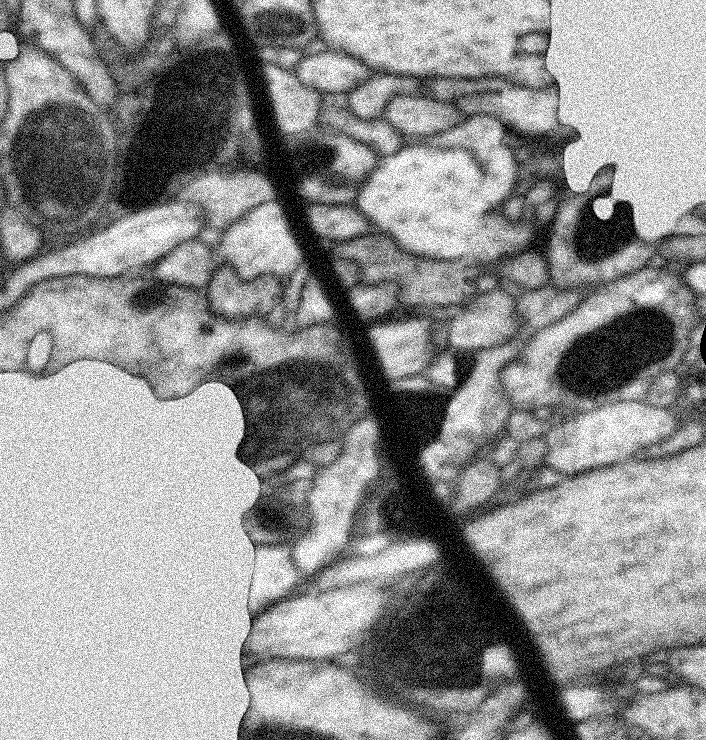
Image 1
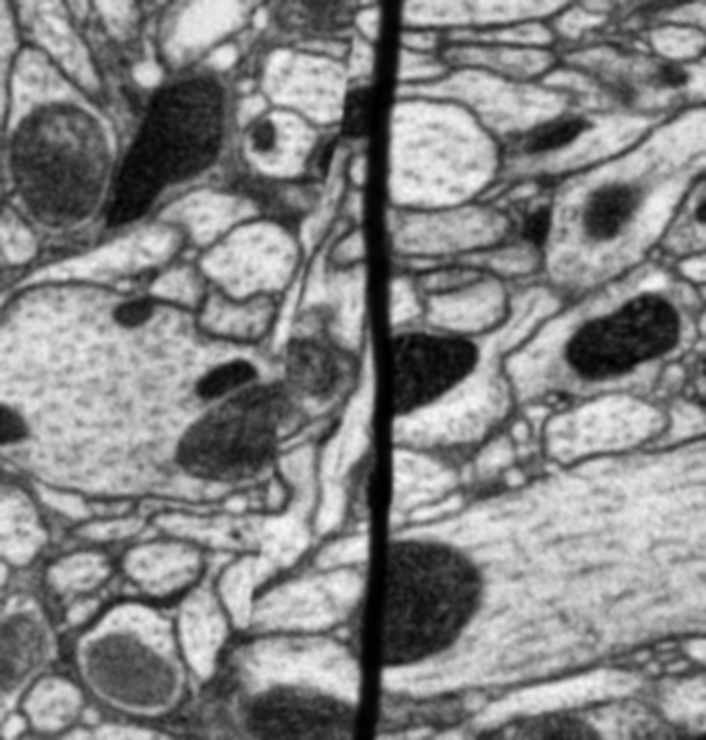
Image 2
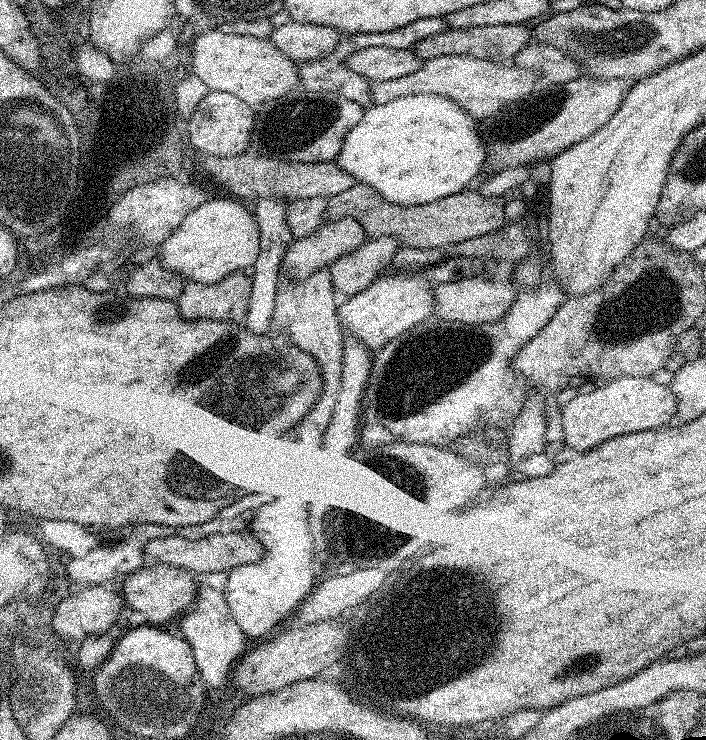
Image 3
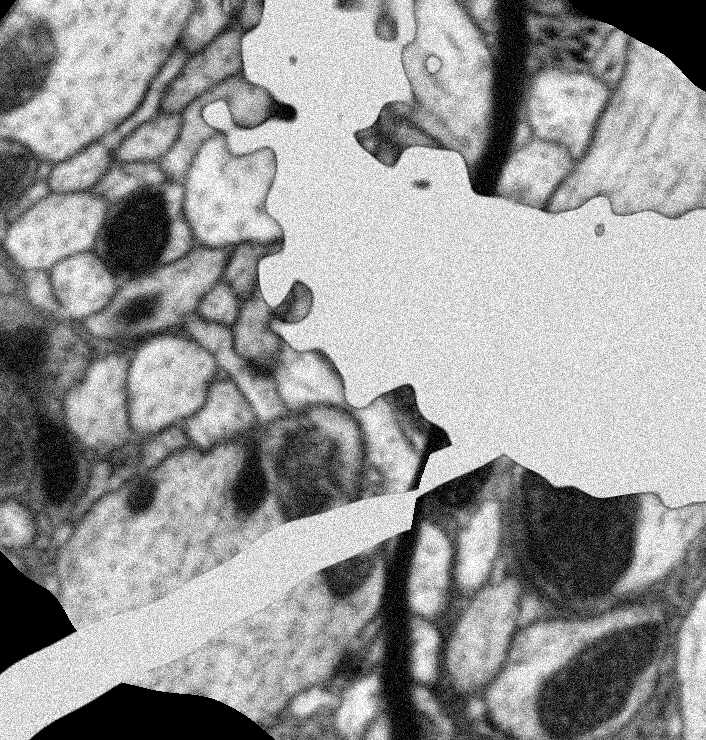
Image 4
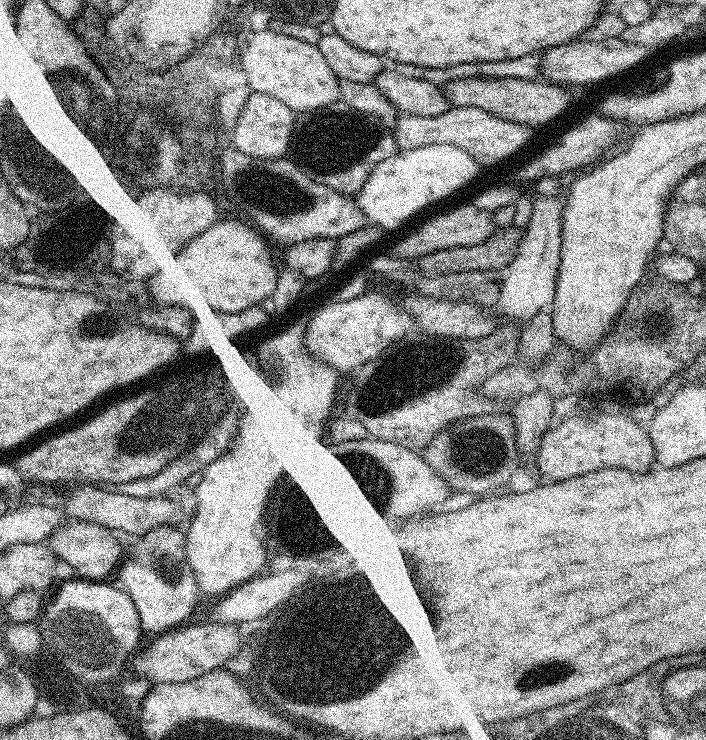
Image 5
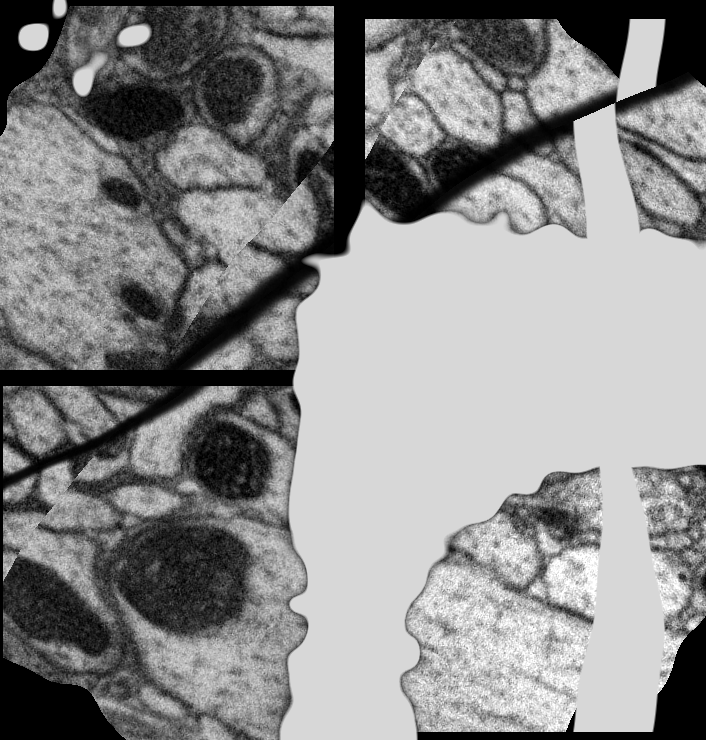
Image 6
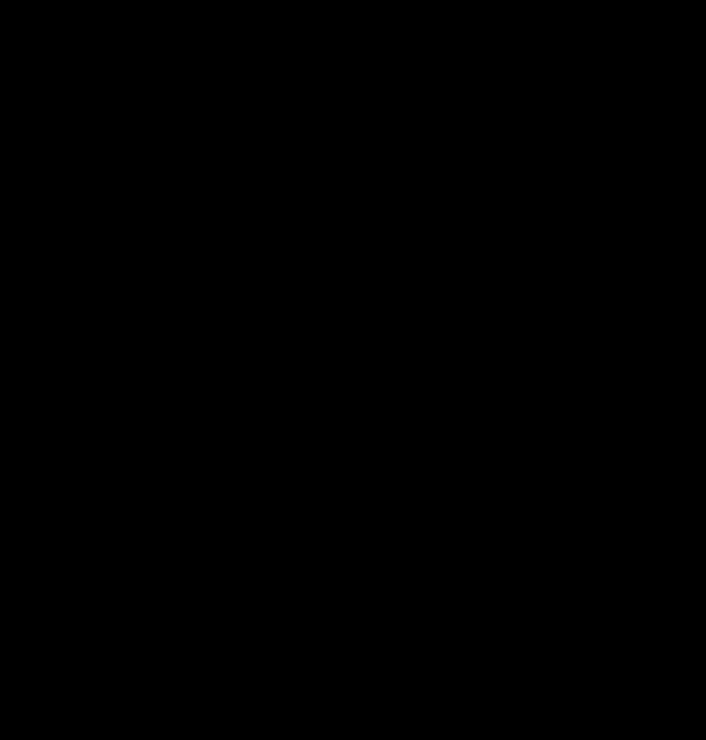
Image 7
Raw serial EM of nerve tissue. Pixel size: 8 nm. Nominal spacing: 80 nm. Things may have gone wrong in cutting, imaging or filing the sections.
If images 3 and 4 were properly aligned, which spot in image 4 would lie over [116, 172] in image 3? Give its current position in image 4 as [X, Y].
[48, 392]

